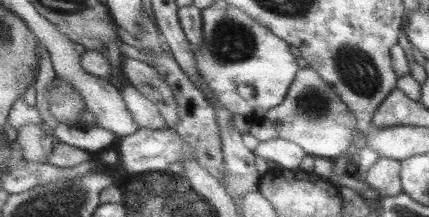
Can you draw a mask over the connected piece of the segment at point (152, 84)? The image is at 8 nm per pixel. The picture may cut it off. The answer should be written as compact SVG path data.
M124 57L122 69L128 81L160 108L168 128L175 127L179 121L179 104L177 92L171 88L171 84L159 78L159 72L153 65L135 58Z

